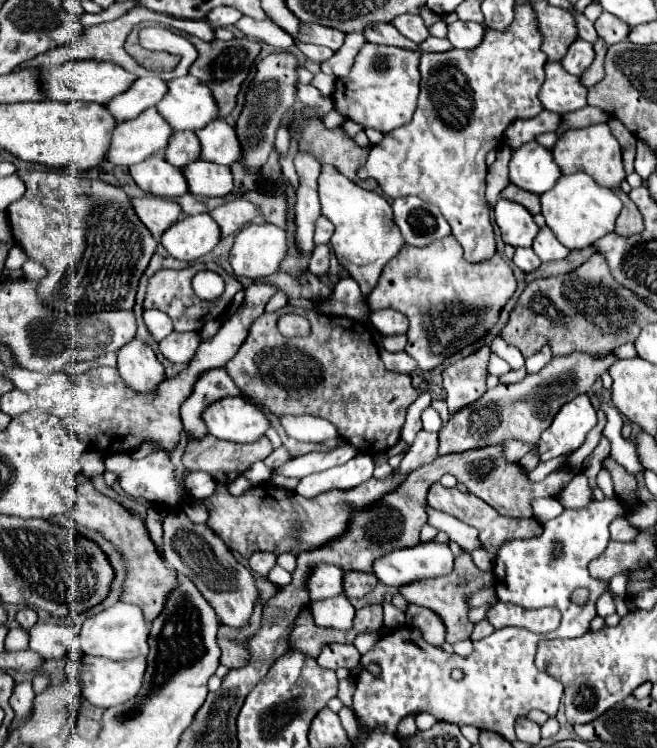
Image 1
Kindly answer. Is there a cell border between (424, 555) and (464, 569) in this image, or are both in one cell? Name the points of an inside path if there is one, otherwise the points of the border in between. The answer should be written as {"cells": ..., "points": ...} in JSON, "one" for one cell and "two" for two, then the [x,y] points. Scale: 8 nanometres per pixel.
{"cells":"two","points":[[398,589],[402,585],[414,582],[415,580],[423,578],[437,579],[439,576],[450,574],[454,570],[455,560]]}

